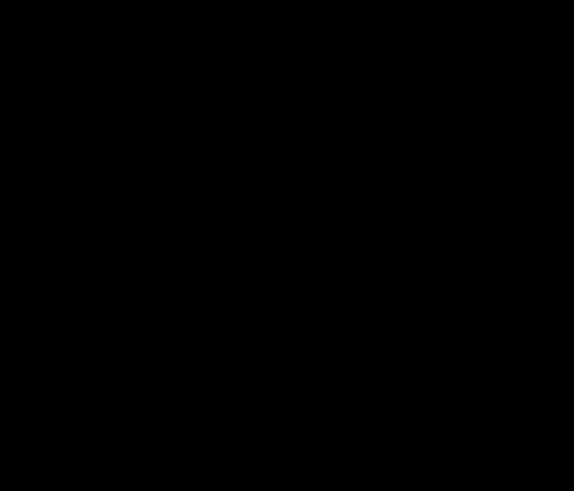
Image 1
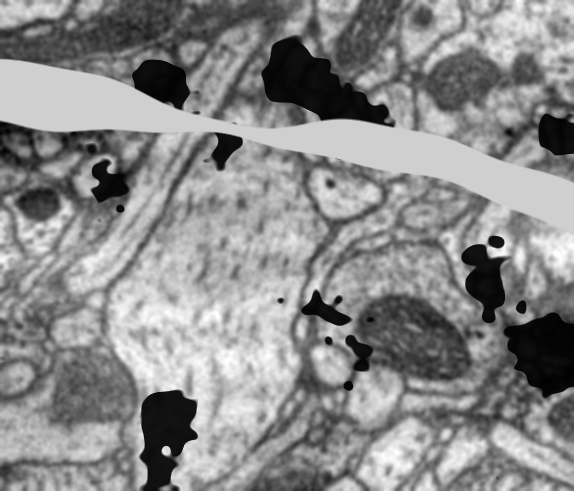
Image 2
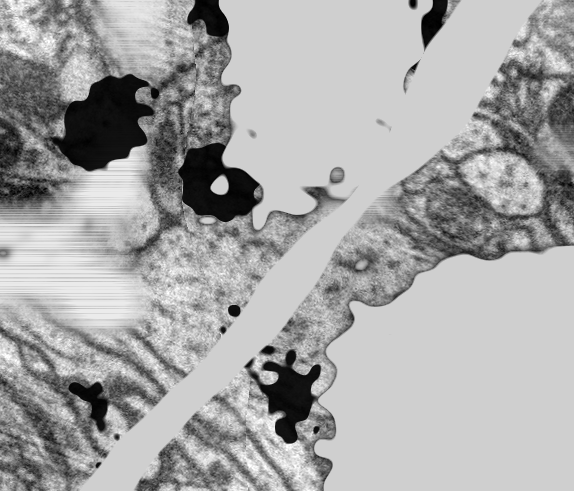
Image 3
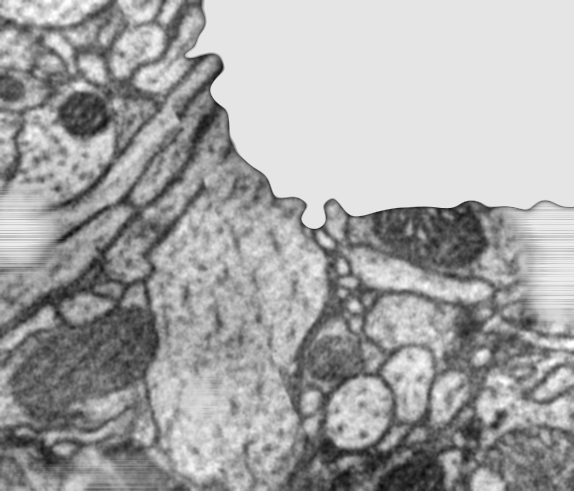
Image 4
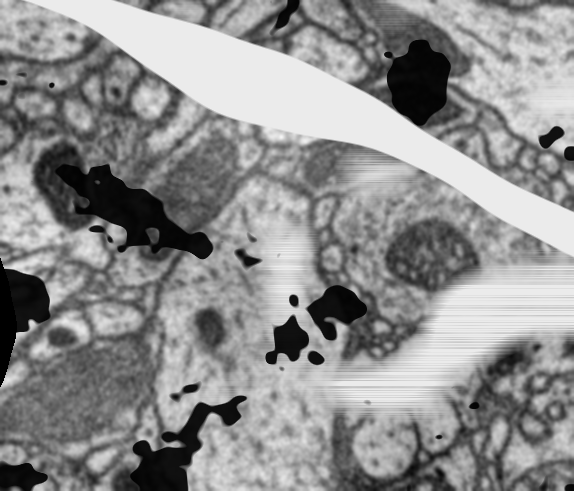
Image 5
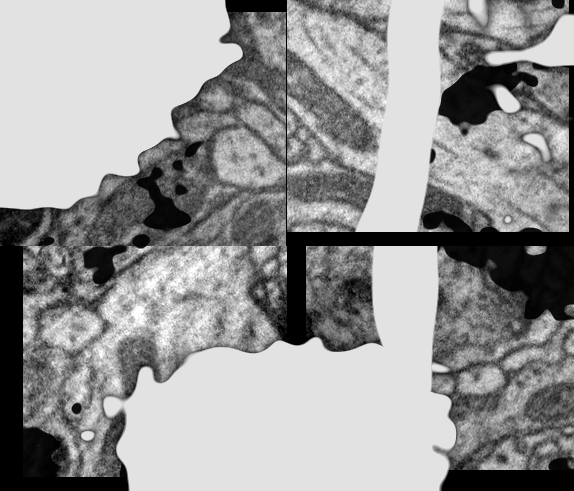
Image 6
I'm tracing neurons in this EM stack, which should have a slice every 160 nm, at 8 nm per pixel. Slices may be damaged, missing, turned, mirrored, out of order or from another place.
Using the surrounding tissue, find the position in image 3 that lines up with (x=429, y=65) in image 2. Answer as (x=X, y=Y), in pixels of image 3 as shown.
(x=44, y=131)

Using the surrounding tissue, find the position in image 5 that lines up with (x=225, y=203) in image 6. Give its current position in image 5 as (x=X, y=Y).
(x=267, y=170)

